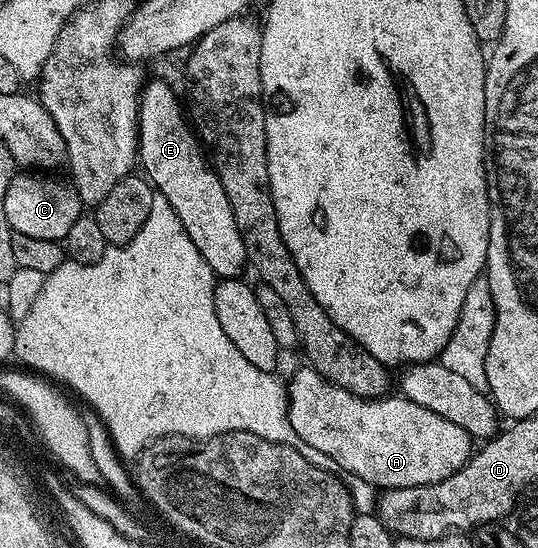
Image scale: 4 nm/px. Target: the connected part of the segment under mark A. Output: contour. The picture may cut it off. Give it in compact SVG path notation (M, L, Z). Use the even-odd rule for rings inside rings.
M309 366L296 369L294 377L286 384L286 413L288 422L292 422L292 430L296 430L308 446L328 454L328 458L333 458L343 473L356 474L356 478L364 478L364 482L379 490L435 484L459 472L472 455L472 438L460 430L456 422L448 422L448 418L440 418L440 414L432 414L432 410L416 406L416 402L407 400L401 394L365 400L324 379Z

